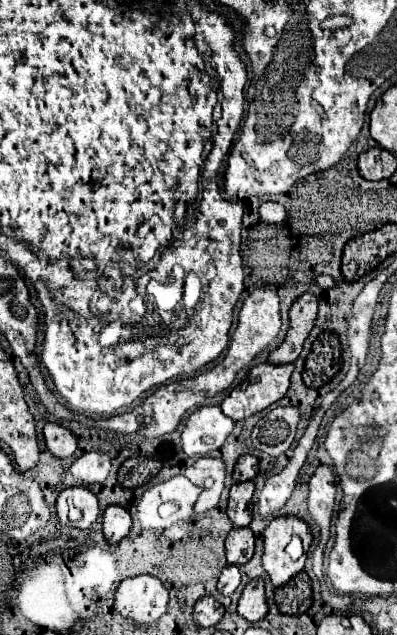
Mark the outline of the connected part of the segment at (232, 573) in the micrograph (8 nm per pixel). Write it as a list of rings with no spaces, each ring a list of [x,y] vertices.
[[[225,566],[221,576],[219,576],[219,584],[217,584],[217,590],[225,596],[233,594],[239,586],[239,580],[241,580],[241,574],[239,574],[239,568],[237,566]]]

